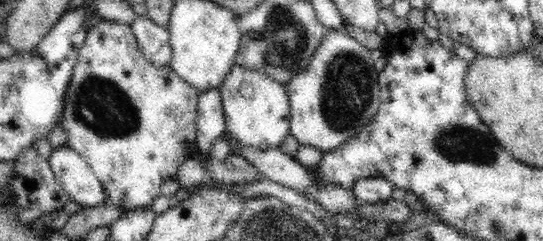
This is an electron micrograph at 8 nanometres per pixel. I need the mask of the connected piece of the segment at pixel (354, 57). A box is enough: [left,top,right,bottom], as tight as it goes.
[285,29,381,153]

